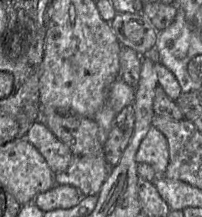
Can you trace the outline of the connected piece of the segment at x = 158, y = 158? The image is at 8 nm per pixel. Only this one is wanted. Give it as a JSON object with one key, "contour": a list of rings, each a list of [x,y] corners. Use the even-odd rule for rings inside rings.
{"contour":[[[151,127],[136,153],[137,163],[149,164],[158,175],[163,175],[169,163],[168,142],[163,133]]]}

